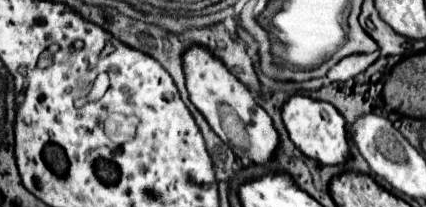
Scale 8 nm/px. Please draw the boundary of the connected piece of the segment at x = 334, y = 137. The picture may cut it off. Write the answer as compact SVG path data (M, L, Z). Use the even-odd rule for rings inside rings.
M292 95L282 107L282 121L290 133L292 143L306 155L324 165L344 163L350 155L346 139L346 121L344 117L326 101L316 101L302 95Z

